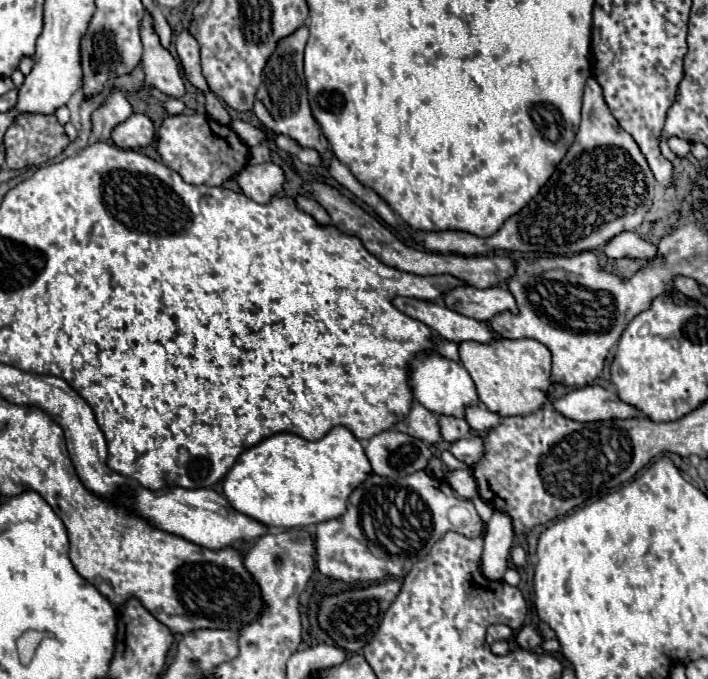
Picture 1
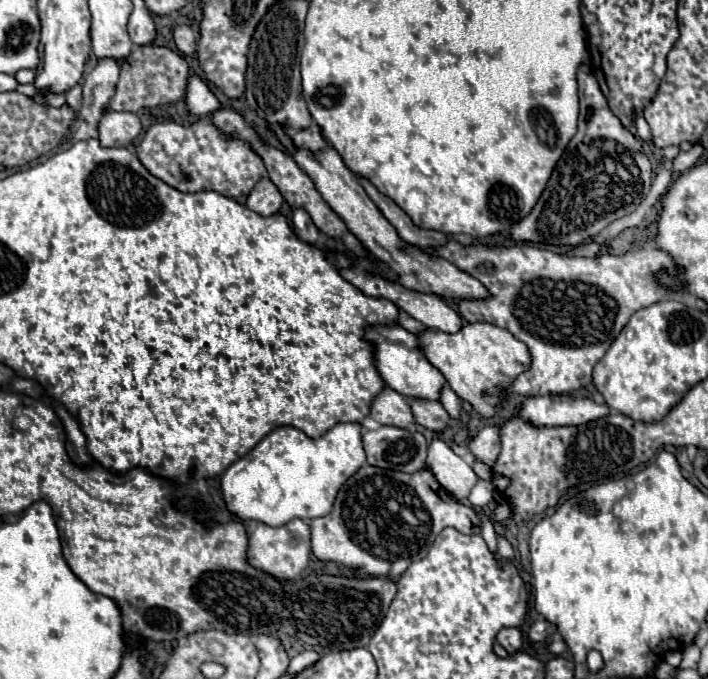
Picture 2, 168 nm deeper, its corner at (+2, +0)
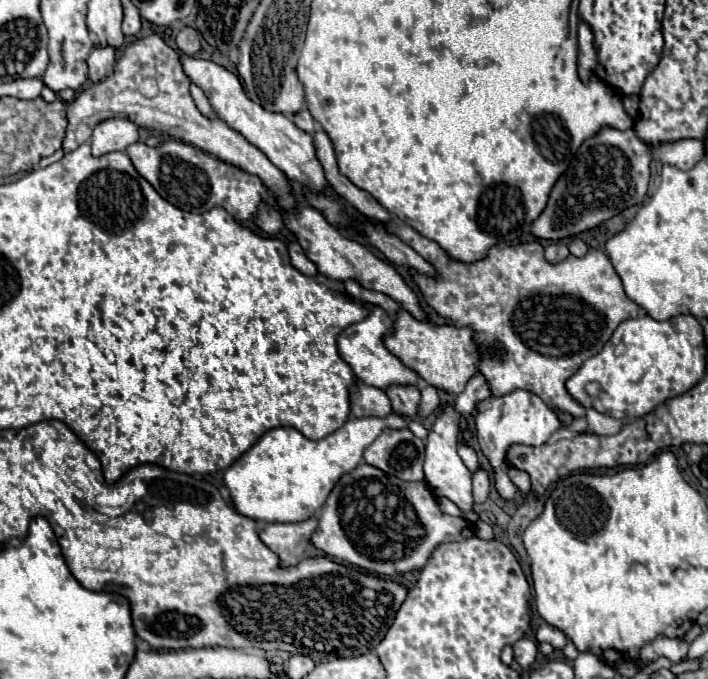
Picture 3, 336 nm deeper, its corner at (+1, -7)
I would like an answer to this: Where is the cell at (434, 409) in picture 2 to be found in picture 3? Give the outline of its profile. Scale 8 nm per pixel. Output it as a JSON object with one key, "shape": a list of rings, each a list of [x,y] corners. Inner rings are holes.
{"shape":[[[389,385],[385,389],[385,393],[387,393],[395,413],[401,413],[411,419],[417,417],[417,405],[421,399],[417,385]]]}

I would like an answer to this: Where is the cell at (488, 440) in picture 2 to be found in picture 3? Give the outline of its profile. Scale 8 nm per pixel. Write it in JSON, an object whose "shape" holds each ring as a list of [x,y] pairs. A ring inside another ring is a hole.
{"shape":[[[515,389],[501,397],[487,397],[485,401],[477,403],[477,411],[473,419],[475,419],[475,433],[477,433],[479,447],[495,469],[497,491],[503,499],[511,499],[517,493],[517,487],[507,477],[507,467],[503,465],[507,449],[515,443],[533,445],[533,447],[543,445],[561,427],[561,423],[553,409],[549,409],[535,393],[529,393],[523,389]]]}

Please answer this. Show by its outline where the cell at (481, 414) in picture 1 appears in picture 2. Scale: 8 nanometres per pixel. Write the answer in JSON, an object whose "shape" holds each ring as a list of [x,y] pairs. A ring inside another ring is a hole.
{"shape":[[[444,386],[442,388],[442,398],[440,398],[440,404],[448,410],[448,414],[452,418],[460,418],[462,416],[462,400],[458,398],[458,394],[454,394],[454,390],[450,390],[450,386]]]}

